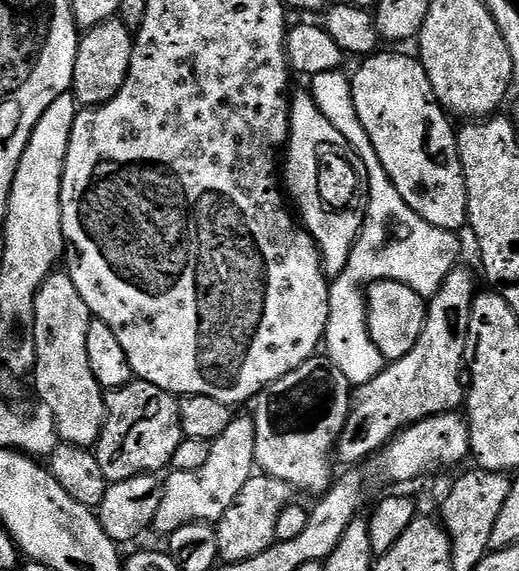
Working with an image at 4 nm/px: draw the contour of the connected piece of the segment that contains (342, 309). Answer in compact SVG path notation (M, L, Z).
M340 69L326 71L311 78L310 85L318 111L322 111L322 115L326 115L326 119L330 119L342 135L346 135L346 143L354 147L368 172L368 209L364 213L364 225L356 237L346 267L329 284L328 322L322 342L323 348L328 348L328 360L338 367L338 371L342 371L342 375L346 375L353 387L359 387L370 383L370 379L382 372L386 364L370 337L364 288L374 281L398 281L406 283L406 287L421 297L431 299L442 287L448 272L457 268L460 241L453 230L439 229L426 223L426 219L419 217L404 202L402 195L398 195L390 175L386 175L378 159L378 151L374 151L374 143L370 143L370 135L366 135L366 127L362 127L362 119L358 119L349 74Z

